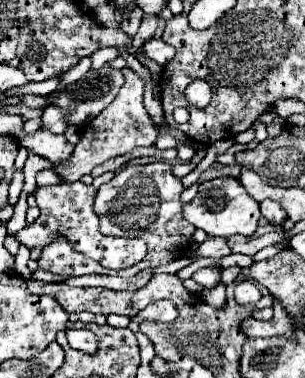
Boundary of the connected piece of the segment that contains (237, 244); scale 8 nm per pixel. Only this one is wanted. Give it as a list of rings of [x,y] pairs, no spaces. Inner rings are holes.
[[[269,232],[265,236],[231,236],[229,246],[233,252],[255,256],[259,250],[273,244],[281,244],[285,240],[287,240],[287,232]]]

